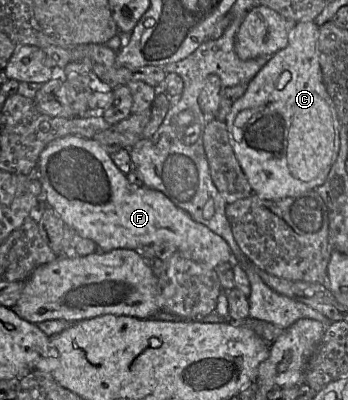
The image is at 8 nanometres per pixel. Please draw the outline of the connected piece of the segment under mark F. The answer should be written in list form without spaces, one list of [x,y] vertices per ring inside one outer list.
[[[67,135],[51,141],[41,152],[37,173],[42,185],[43,202],[52,208],[66,226],[82,237],[96,243],[99,250],[136,250],[154,243],[174,245],[185,258],[215,269],[218,265],[233,262],[233,253],[227,242],[206,226],[194,221],[184,210],[176,207],[163,193],[130,183],[114,164],[111,155],[93,138]]]

